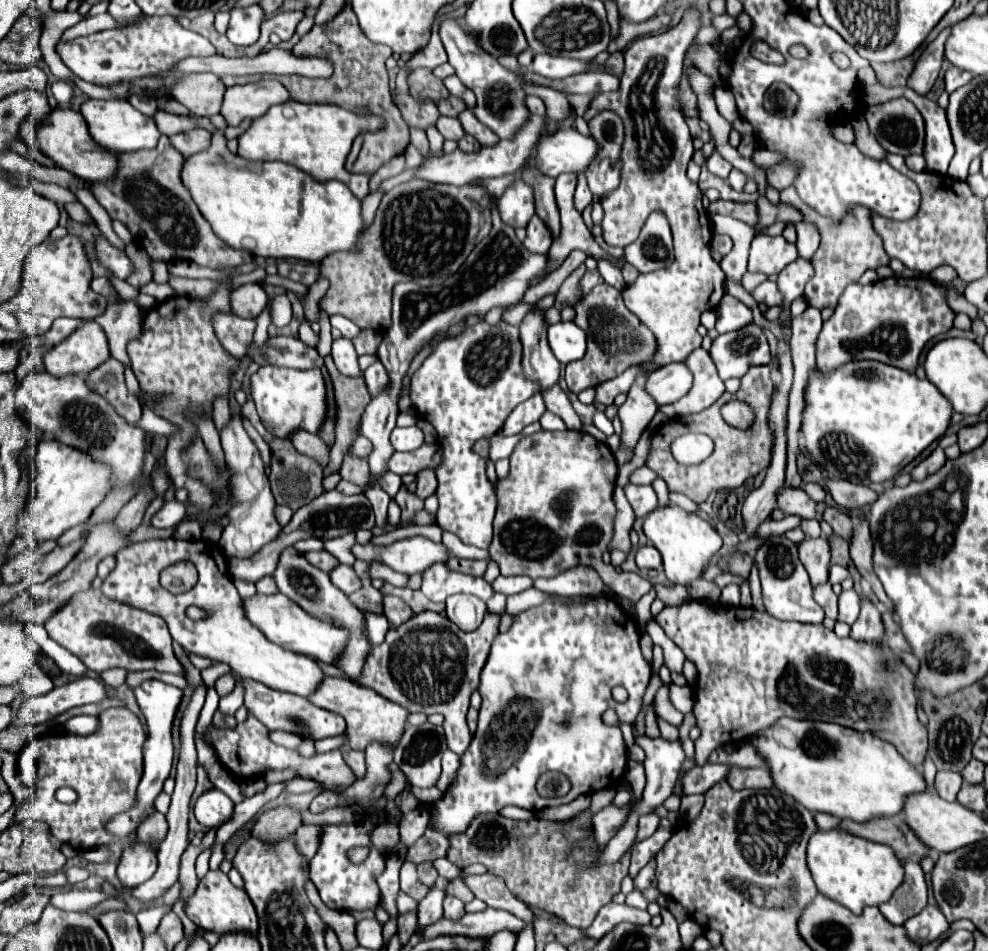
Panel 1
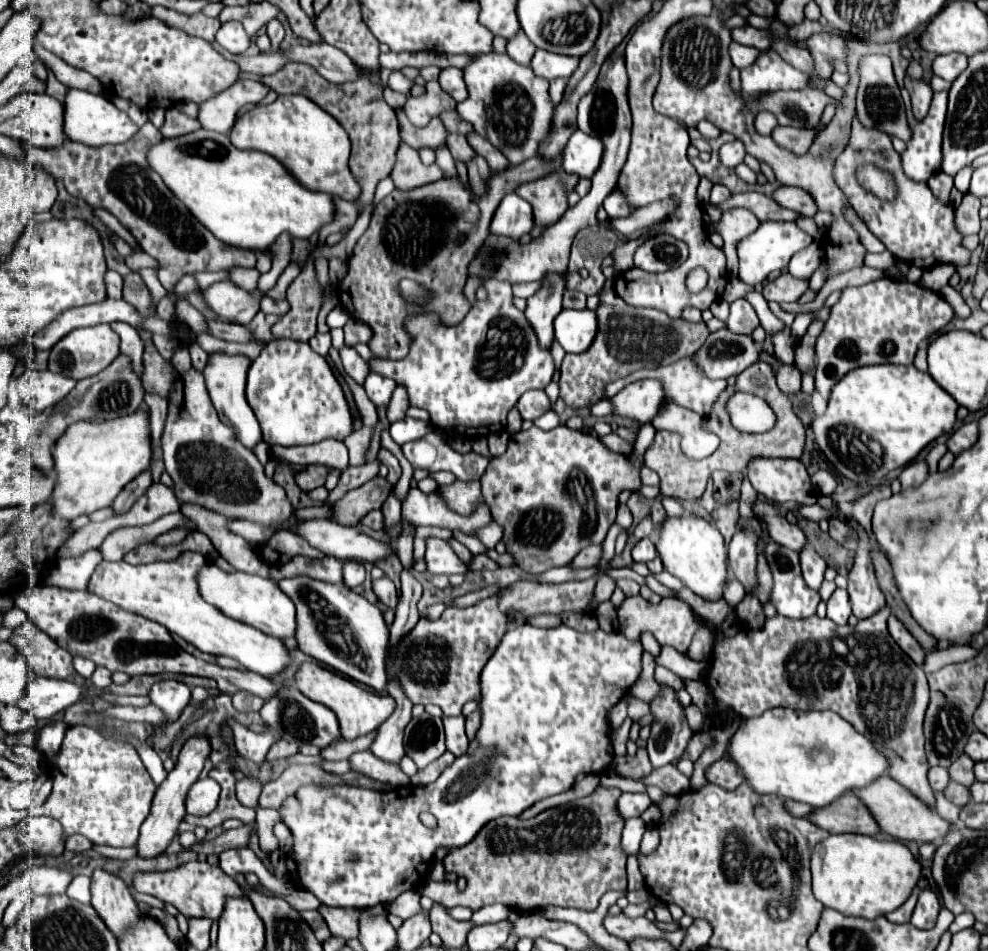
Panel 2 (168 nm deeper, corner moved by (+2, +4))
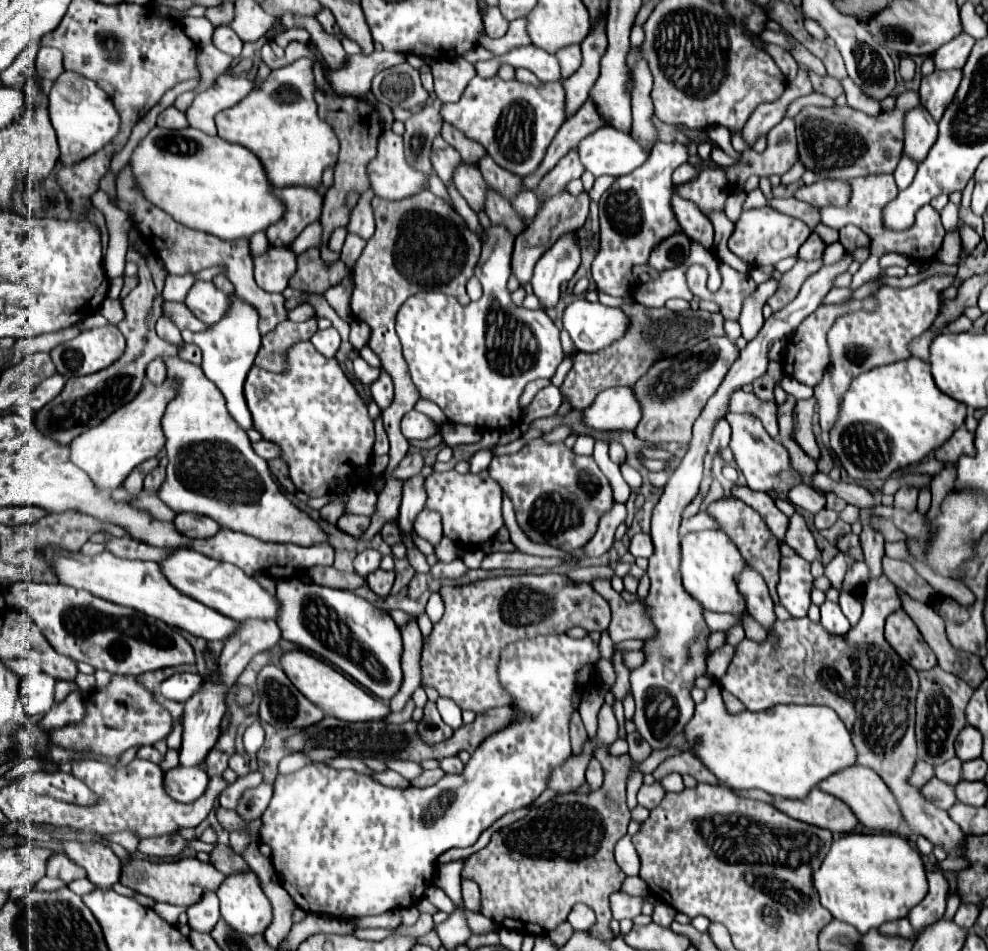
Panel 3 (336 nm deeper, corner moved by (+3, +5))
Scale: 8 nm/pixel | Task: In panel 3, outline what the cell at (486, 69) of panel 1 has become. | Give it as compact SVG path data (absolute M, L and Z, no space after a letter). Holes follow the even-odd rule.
M476 75L458 103L442 107L442 117L486 147L486 153L500 167L524 177L538 167L558 127L566 120L565 91L559 81L534 87L518 79L504 81L498 75L482 79Z

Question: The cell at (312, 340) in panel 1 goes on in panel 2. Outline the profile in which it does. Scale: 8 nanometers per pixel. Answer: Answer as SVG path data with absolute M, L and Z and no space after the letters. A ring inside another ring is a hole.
M327 332L327 334L315 334L315 336L309 340L309 344L311 344L311 348L313 348L317 354L327 356L327 352L329 352L329 348L331 348L331 334L329 334L329 332Z

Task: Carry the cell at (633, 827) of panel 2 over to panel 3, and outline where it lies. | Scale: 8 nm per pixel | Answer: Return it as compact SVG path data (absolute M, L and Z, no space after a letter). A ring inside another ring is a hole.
M624 835L624 837L616 843L614 855L616 855L618 867L620 867L626 875L638 875L638 871L640 871L640 859L638 859L638 853L636 853L636 847L634 847L630 835Z

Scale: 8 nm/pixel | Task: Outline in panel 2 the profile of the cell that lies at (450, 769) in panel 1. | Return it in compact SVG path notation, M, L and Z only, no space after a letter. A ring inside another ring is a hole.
M445 752L439 760L431 762L427 768L423 768L423 770L419 770L415 776L411 776L411 784L415 784L415 786L423 786L423 784L431 784L431 782L435 782L437 776L439 776L447 766L453 764L453 760L455 760L455 756L453 756L451 752Z

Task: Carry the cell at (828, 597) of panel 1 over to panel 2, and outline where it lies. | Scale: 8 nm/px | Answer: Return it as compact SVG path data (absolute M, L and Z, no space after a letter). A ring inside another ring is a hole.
M805 546L803 552L799 552L799 558L801 558L801 568L803 568L803 578L807 582L809 588L813 590L819 590L821 582L823 582L823 572L827 568L825 560L813 550L813 546Z

